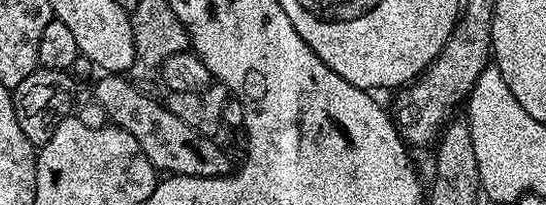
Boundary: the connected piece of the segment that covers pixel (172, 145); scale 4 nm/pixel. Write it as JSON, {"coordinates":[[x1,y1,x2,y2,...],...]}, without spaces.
{"coordinates":[[105,73,97,80,92,94,97,104,108,113,107,121,130,132,130,136,138,140,138,148,142,148,146,160,150,160,157,171,168,176,181,174,191,178,217,178,233,169,234,162,228,159,227,152,216,143,215,137,199,134,190,128,190,124,178,120,178,116,174,116,163,101,155,102,139,94,126,79,118,74]]}

